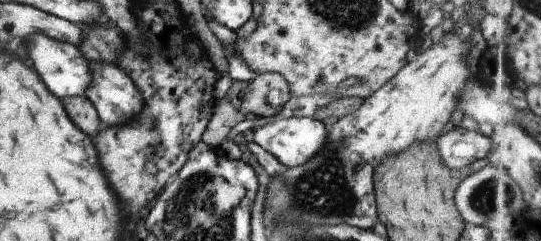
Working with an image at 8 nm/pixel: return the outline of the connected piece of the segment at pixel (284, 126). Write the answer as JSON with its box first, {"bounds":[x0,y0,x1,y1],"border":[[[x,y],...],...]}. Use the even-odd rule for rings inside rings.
{"bounds":[252,117,327,168],"border":[[[312,117],[274,118],[272,122],[260,126],[252,134],[253,141],[269,152],[284,167],[296,168],[306,164],[316,152],[320,152],[326,140],[327,127]]]}

